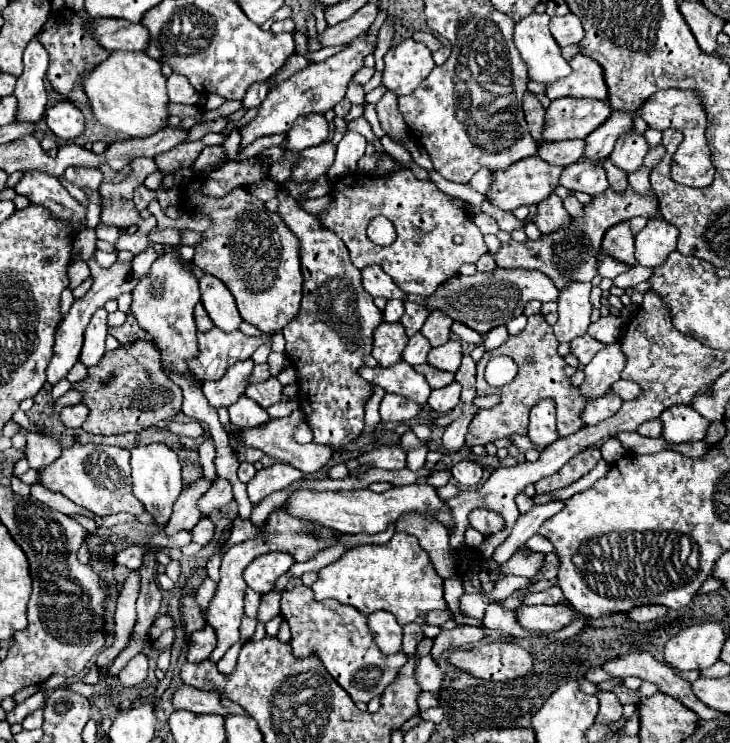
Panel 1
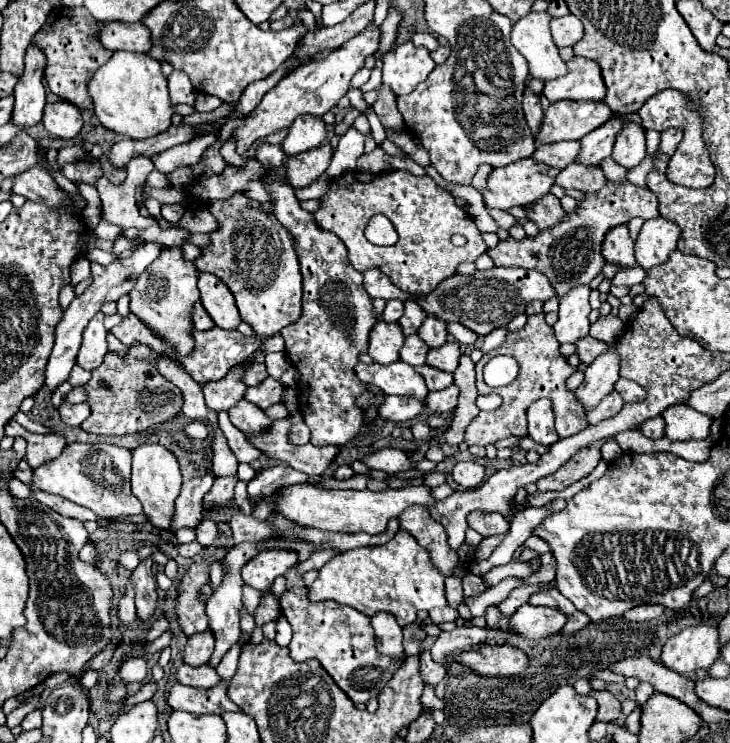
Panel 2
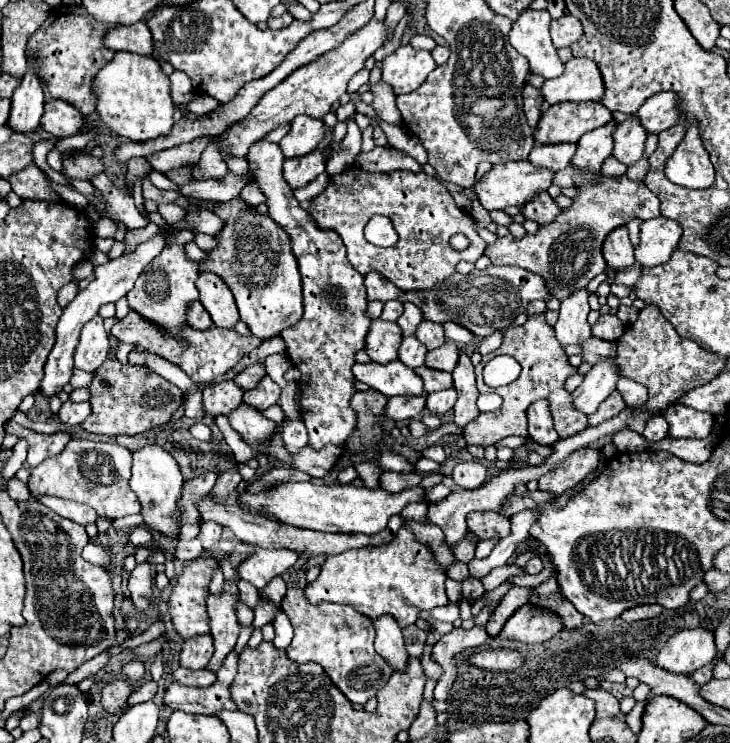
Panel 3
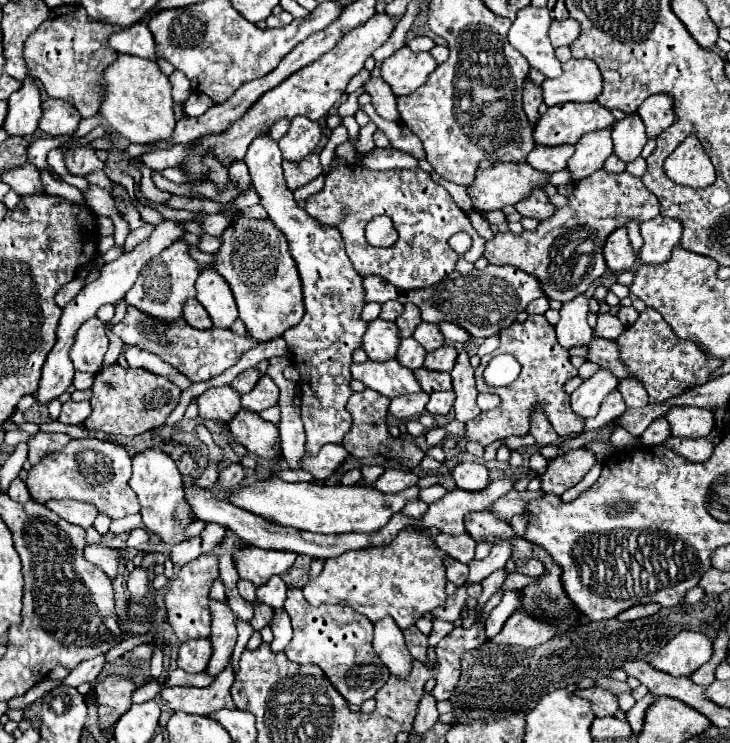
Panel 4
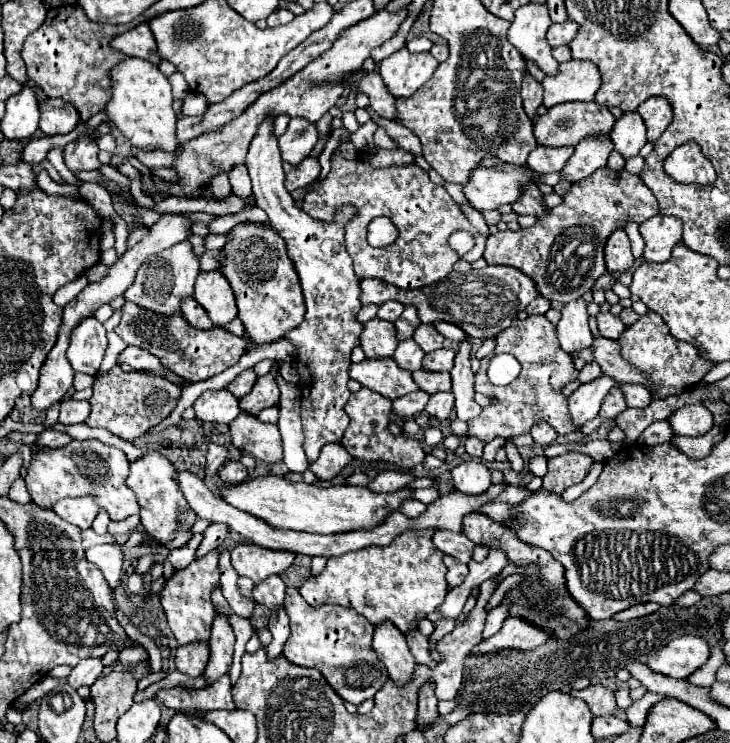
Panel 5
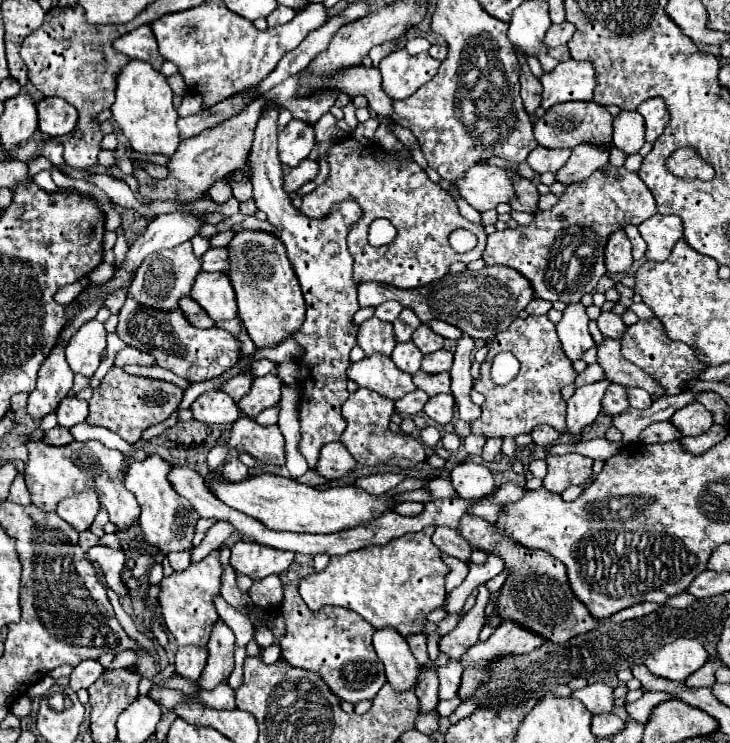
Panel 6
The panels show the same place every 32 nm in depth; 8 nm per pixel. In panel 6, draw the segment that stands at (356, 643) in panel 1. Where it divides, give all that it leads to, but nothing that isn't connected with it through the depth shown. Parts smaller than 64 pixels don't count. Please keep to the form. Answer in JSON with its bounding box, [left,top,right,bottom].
[280,586,386,704]

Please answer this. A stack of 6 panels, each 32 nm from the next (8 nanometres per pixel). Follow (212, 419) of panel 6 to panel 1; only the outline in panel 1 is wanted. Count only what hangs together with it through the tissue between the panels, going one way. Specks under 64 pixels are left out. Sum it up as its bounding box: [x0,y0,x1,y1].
[202,358,254,408]

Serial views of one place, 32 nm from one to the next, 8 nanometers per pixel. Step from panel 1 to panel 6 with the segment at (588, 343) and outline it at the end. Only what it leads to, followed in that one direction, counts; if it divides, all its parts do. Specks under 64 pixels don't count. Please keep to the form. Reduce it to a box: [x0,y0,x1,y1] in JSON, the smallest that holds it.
[596,340,656,394]

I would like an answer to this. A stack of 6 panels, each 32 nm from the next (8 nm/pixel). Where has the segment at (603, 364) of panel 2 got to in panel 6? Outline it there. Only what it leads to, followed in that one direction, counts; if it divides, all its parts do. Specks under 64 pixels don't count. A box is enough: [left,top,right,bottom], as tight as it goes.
[566,378,612,436]

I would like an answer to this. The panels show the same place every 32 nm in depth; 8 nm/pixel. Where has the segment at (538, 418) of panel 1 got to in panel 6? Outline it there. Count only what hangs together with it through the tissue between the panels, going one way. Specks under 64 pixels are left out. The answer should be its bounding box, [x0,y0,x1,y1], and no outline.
[532,424,558,446]

